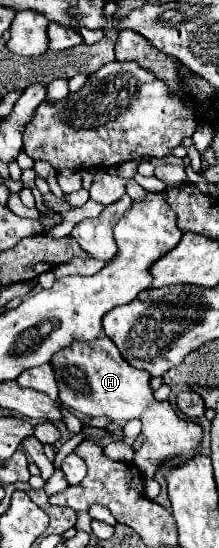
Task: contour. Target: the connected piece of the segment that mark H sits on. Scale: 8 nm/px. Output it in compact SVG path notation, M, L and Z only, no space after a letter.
M97 337L95 341L73 341L67 349L61 349L55 357L51 357L51 365L59 385L59 401L67 409L87 417L105 415L115 423L131 419L139 419L143 423L145 443L135 453L133 463L141 469L145 479L153 479L157 465L161 465L167 457L181 455L183 459L191 459L199 453L203 429L193 421L185 421L169 401L155 401L153 389L149 387L149 373L131 367L109 337Z

